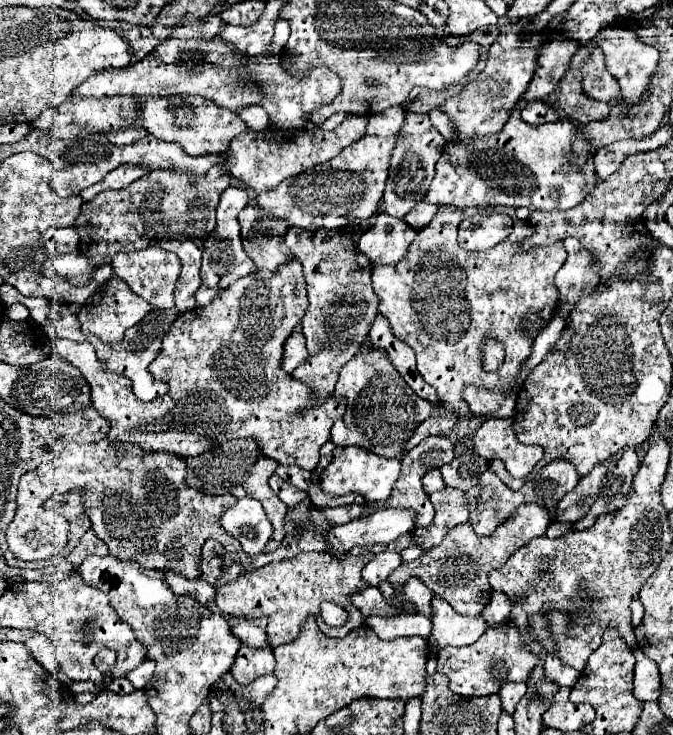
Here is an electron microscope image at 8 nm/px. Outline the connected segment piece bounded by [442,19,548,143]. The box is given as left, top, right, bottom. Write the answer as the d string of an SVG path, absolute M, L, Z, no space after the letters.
M530 19L508 23L500 27L498 39L490 45L490 59L486 61L484 71L472 79L456 97L446 101L442 105L442 111L450 115L452 123L456 125L456 139L454 143L462 143L466 137L478 137L478 135L496 135L502 131L504 123L510 117L510 111L514 109L516 101L524 95L534 71L536 71L536 59L538 59L538 47L546 41L548 33L542 31L538 35L526 35L522 37L522 29L530 23Z

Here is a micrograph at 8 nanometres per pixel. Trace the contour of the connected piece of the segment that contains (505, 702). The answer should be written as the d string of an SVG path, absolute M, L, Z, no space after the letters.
M506 683L502 689L500 689L500 699L502 699L502 707L508 715L514 713L516 709L516 703L522 699L522 695L526 693L526 683Z

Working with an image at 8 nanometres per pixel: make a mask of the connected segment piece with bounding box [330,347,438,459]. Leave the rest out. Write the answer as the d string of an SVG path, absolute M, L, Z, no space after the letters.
M366 347L366 351L356 353L346 367L342 367L334 397L338 401L344 399L346 415L334 423L330 441L342 447L358 445L382 457L402 459L402 447L412 437L412 431L422 421L438 413L434 403L414 395L398 371L394 371L394 365L388 363L388 355L374 347Z

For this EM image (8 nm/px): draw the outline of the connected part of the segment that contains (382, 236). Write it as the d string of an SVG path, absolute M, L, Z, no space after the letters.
M380 213L376 225L362 233L358 241L358 249L372 263L398 263L406 257L410 243L416 239L416 231L406 225L402 219L394 219L386 213Z

